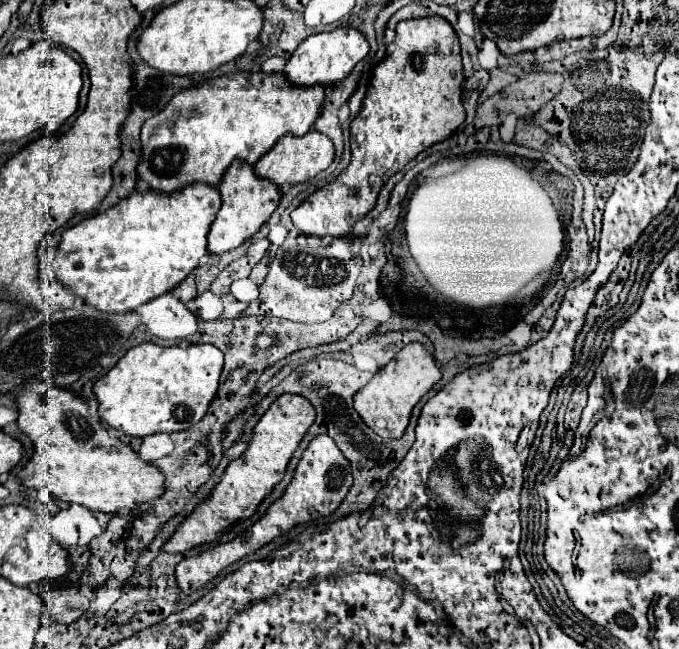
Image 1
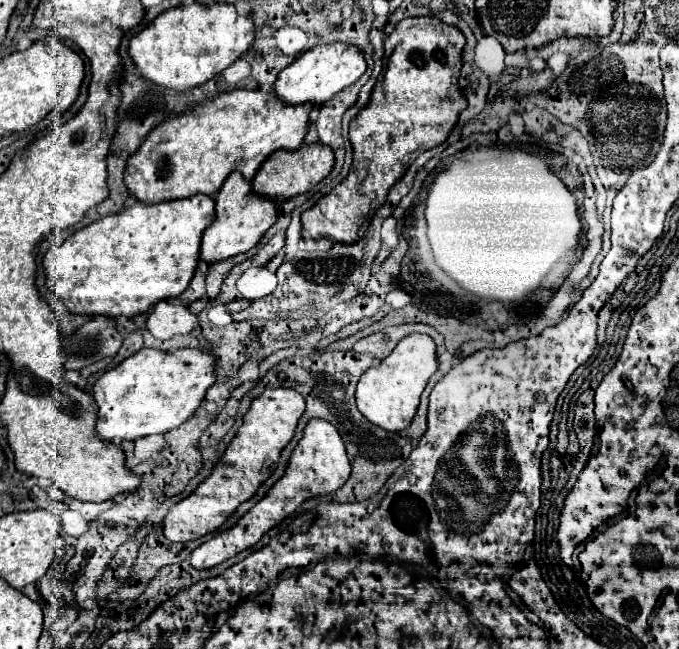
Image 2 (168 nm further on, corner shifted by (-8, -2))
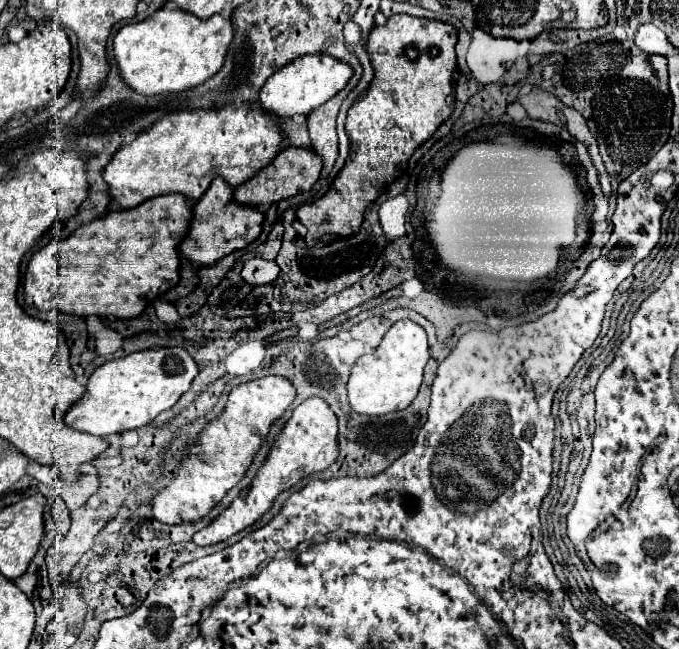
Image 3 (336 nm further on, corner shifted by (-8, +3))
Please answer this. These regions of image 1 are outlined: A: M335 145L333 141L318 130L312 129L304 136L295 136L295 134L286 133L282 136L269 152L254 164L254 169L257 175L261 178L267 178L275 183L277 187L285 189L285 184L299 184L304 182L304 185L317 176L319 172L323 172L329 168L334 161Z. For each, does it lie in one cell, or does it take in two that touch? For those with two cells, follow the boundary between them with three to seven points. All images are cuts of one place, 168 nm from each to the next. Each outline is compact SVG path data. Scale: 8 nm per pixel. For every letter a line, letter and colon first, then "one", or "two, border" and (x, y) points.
A: one

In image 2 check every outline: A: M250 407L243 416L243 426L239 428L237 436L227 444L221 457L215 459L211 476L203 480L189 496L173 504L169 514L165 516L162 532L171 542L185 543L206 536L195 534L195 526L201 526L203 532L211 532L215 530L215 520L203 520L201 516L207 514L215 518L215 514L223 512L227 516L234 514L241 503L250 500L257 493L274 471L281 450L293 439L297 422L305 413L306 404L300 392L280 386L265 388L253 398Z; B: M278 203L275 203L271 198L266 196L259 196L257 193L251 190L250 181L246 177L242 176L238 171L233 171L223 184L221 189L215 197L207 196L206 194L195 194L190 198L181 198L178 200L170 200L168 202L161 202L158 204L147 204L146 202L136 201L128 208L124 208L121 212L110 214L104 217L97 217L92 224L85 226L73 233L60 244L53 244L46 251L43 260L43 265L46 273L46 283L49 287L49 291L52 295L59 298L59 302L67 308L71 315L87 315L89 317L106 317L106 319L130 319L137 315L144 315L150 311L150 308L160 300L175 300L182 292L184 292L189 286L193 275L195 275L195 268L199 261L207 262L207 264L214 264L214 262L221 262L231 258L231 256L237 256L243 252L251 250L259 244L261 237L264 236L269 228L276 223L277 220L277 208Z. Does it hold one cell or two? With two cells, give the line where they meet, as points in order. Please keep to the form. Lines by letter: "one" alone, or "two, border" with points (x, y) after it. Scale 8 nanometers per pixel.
A: one
B: two, border (214, 197), (214, 218), (200, 237), (200, 247), (198, 250), (200, 260)

